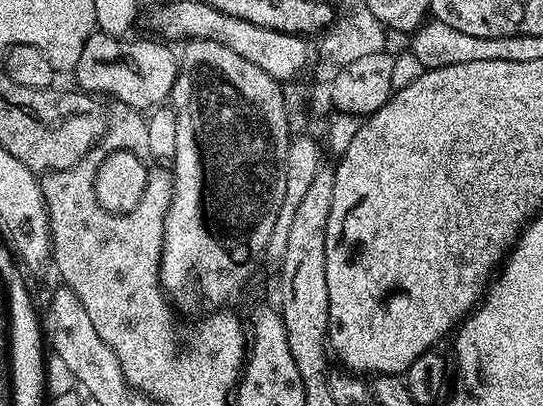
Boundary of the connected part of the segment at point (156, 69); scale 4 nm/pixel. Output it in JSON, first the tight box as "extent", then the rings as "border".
{"extent":[72,32,178,112],"border":[[[95,32],[84,44],[84,52],[80,52],[80,60],[74,65],[72,74],[78,77],[77,85],[85,93],[91,96],[107,94],[115,103],[146,112],[169,99],[174,77],[178,75],[178,62],[175,51],[173,54],[165,41],[149,42],[146,38],[130,41],[129,37],[113,38],[110,34]]]}

